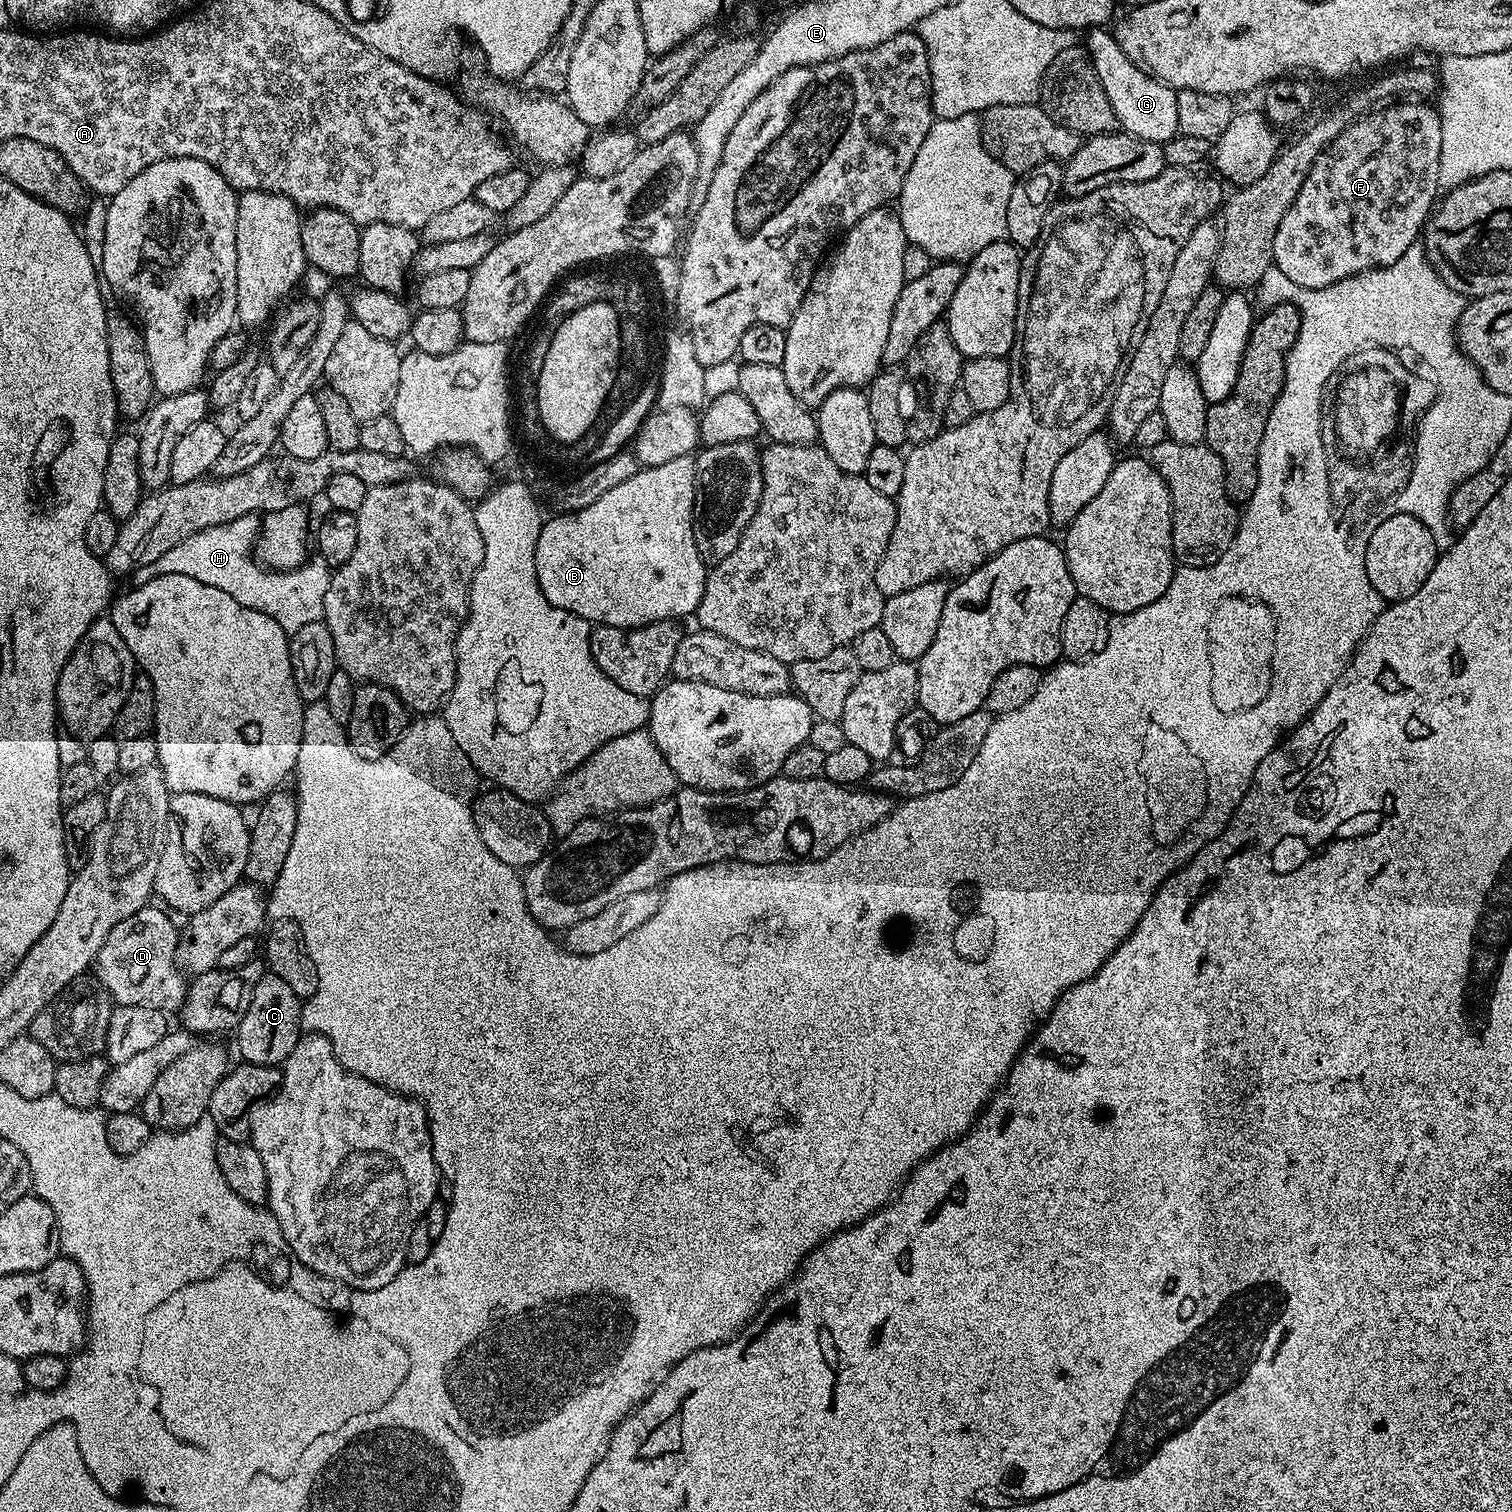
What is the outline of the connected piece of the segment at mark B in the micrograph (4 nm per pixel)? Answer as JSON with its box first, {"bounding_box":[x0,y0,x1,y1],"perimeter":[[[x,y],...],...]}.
{"bounding_box":[536,455,709,628],"perimeter":[[[691,455],[682,458],[674,458],[674,462],[662,462],[662,466],[653,468],[641,467],[634,478],[626,478],[626,482],[618,482],[614,490],[606,490],[598,502],[590,502],[577,512],[561,511],[560,516],[553,520],[545,519],[540,525],[538,542],[536,543],[536,577],[538,586],[546,598],[555,602],[559,607],[568,609],[569,612],[578,614],[584,620],[596,626],[606,628],[641,628],[643,624],[653,624],[659,620],[676,620],[680,616],[691,617],[696,607],[700,605],[700,599],[704,593],[704,583],[708,581],[709,569],[706,561],[700,556],[700,551],[694,538],[694,502],[696,501],[696,462]]]}

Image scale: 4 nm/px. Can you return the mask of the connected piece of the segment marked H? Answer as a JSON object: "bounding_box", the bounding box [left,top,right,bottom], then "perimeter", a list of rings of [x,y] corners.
{"bounding_box":[131,515,332,634],"perimeter":[[[257,515],[240,516],[234,522],[210,526],[190,534],[166,550],[162,558],[133,572],[131,583],[145,584],[150,582],[150,578],[162,574],[186,574],[186,578],[206,582],[206,586],[214,586],[230,594],[234,602],[274,618],[274,622],[278,622],[278,626],[282,626],[282,630],[289,634],[302,630],[302,626],[310,626],[310,622],[323,620],[326,590],[332,581],[327,562],[312,558],[291,570],[265,568],[254,559],[254,545],[261,523]]]}

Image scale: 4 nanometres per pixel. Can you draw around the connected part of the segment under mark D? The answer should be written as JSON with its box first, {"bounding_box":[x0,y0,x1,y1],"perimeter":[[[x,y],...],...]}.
{"bounding_box":[94,906,186,1014],"perimeter":[[[146,906],[138,910],[138,914],[130,914],[130,918],[110,930],[102,950],[96,955],[94,973],[116,1004],[145,1004],[172,1014],[183,1004],[186,991],[186,976],[176,959],[178,928],[176,932],[173,917],[163,907],[152,907]]]}

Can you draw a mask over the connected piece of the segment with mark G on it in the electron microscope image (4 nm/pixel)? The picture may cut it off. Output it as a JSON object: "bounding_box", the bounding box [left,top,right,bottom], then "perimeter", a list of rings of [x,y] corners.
{"bounding_box":[1090,39,1178,145],"perimeter":[[[1115,39],[1100,40],[1090,48],[1092,65],[1102,82],[1102,90],[1106,90],[1106,98],[1110,98],[1110,106],[1114,106],[1116,123],[1131,136],[1149,140],[1158,145],[1171,140],[1178,132],[1178,102],[1176,101],[1177,89],[1161,80],[1148,76],[1122,50]]]}

